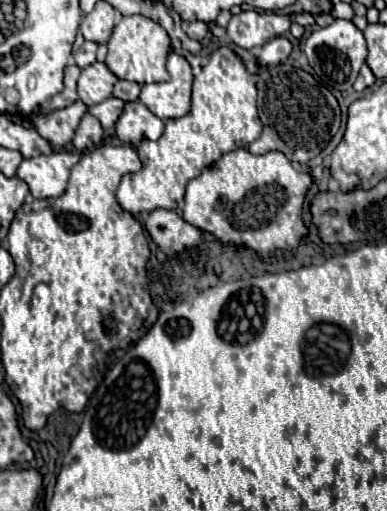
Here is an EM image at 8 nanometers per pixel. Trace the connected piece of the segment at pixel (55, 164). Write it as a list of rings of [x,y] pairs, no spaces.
[[[52,152],[48,156],[36,156],[24,160],[16,172],[22,178],[34,198],[58,198],[68,186],[70,168],[80,160],[74,152]]]

